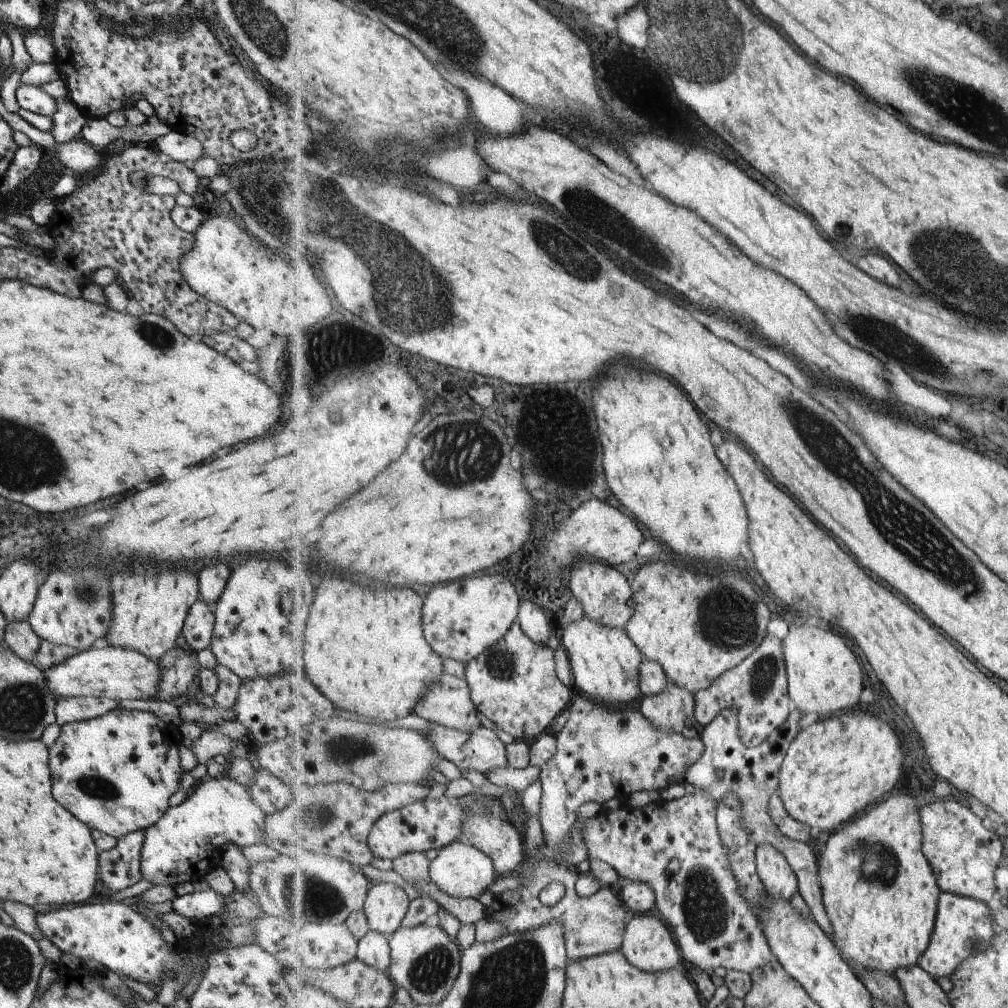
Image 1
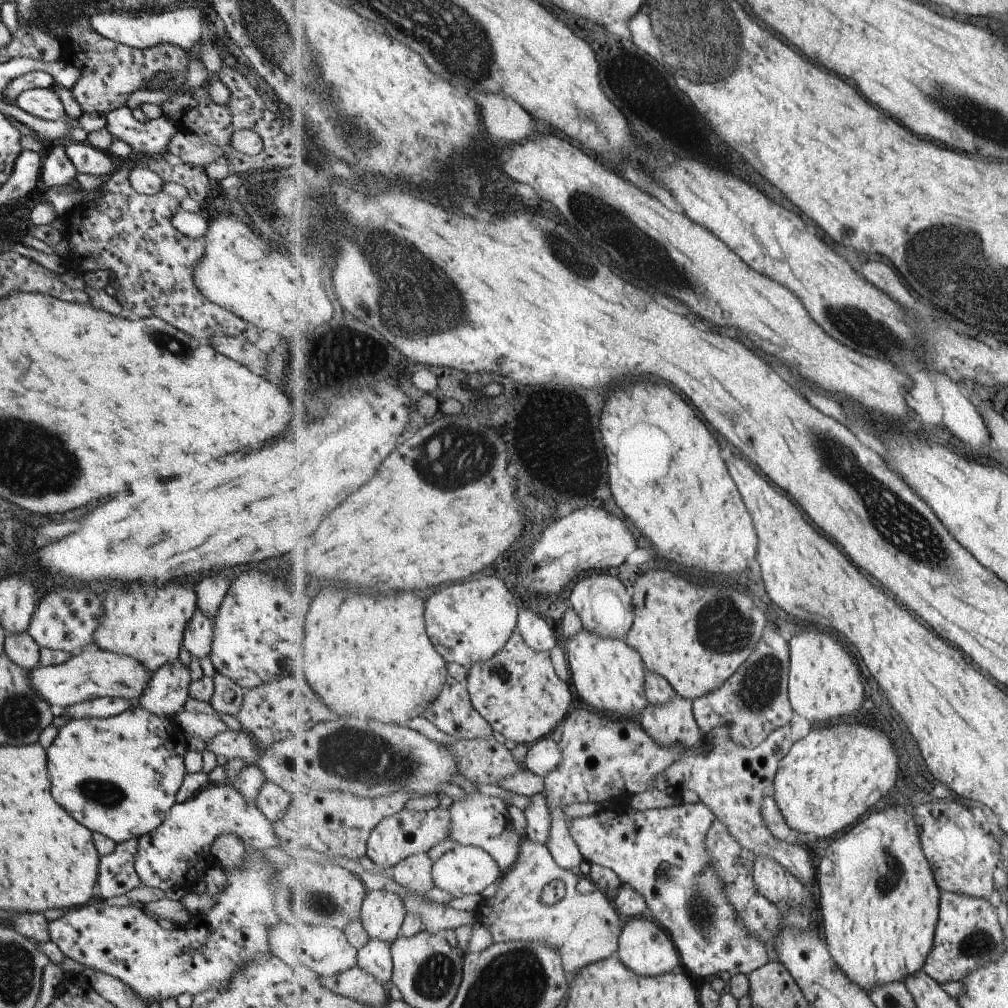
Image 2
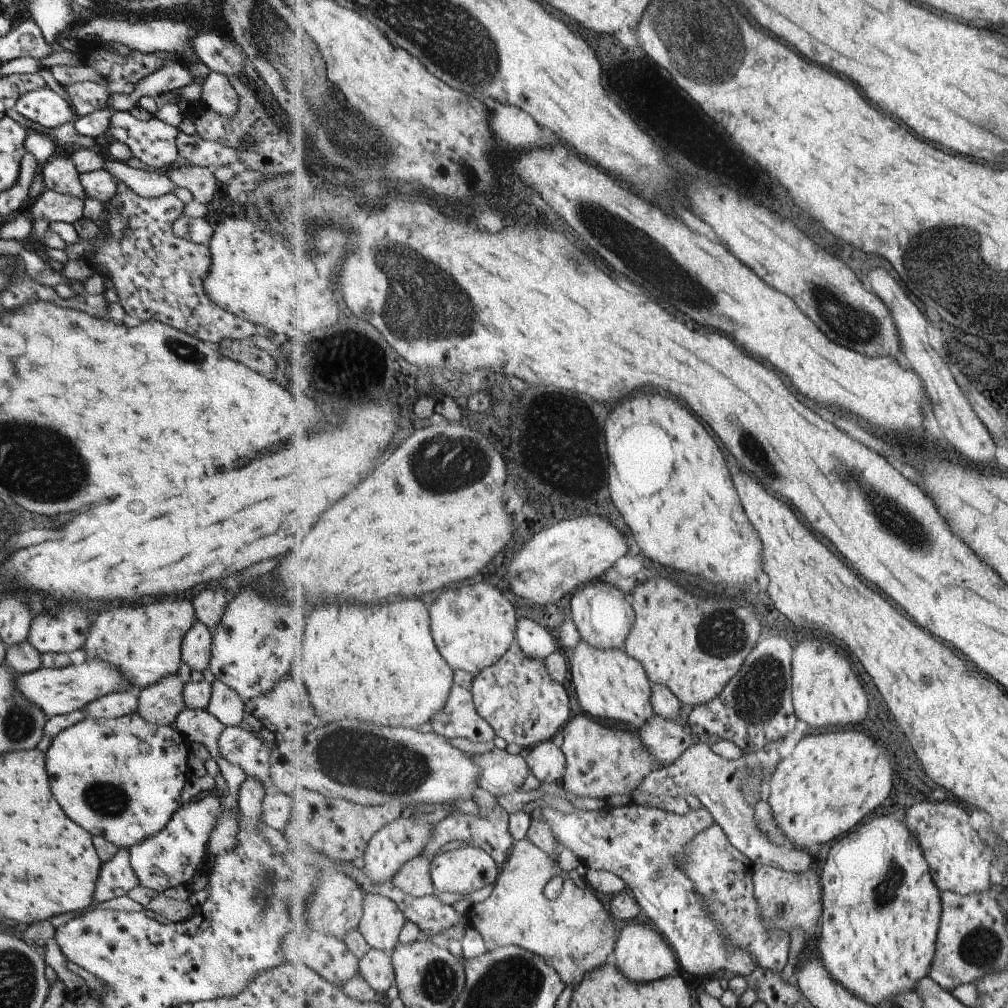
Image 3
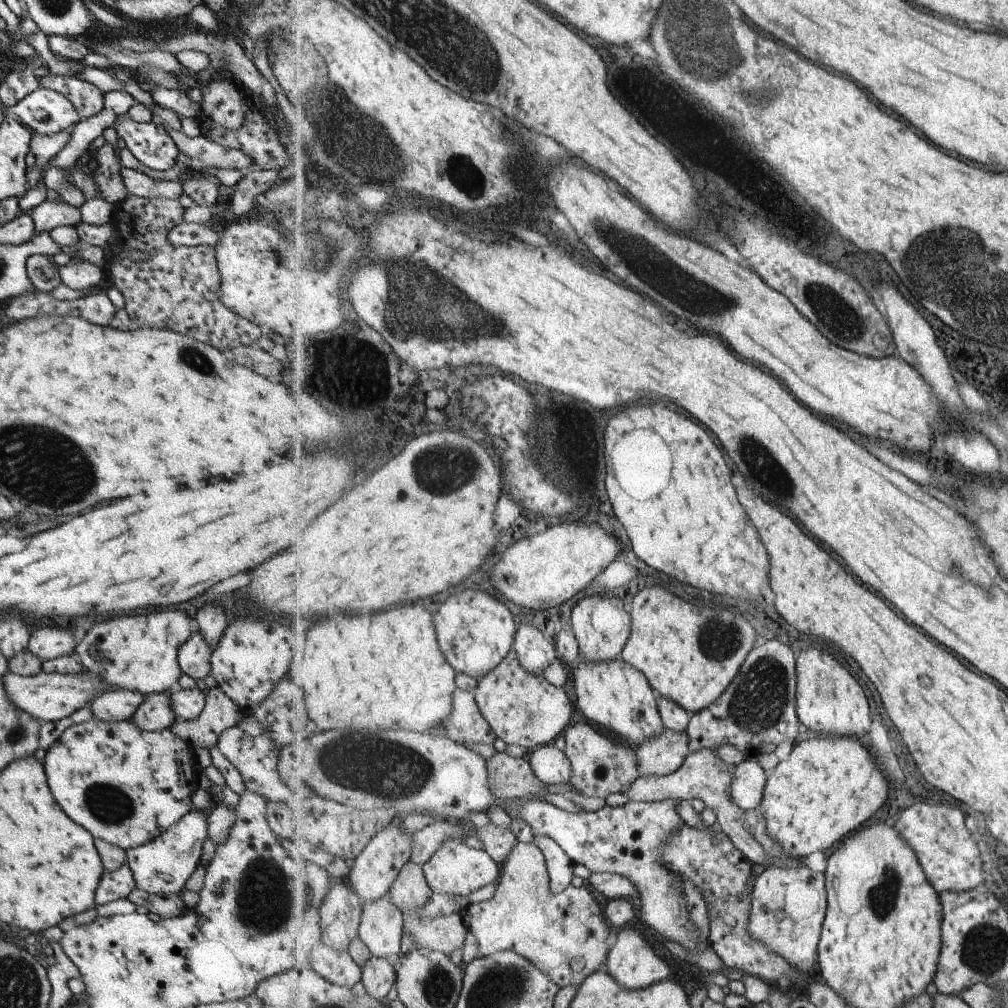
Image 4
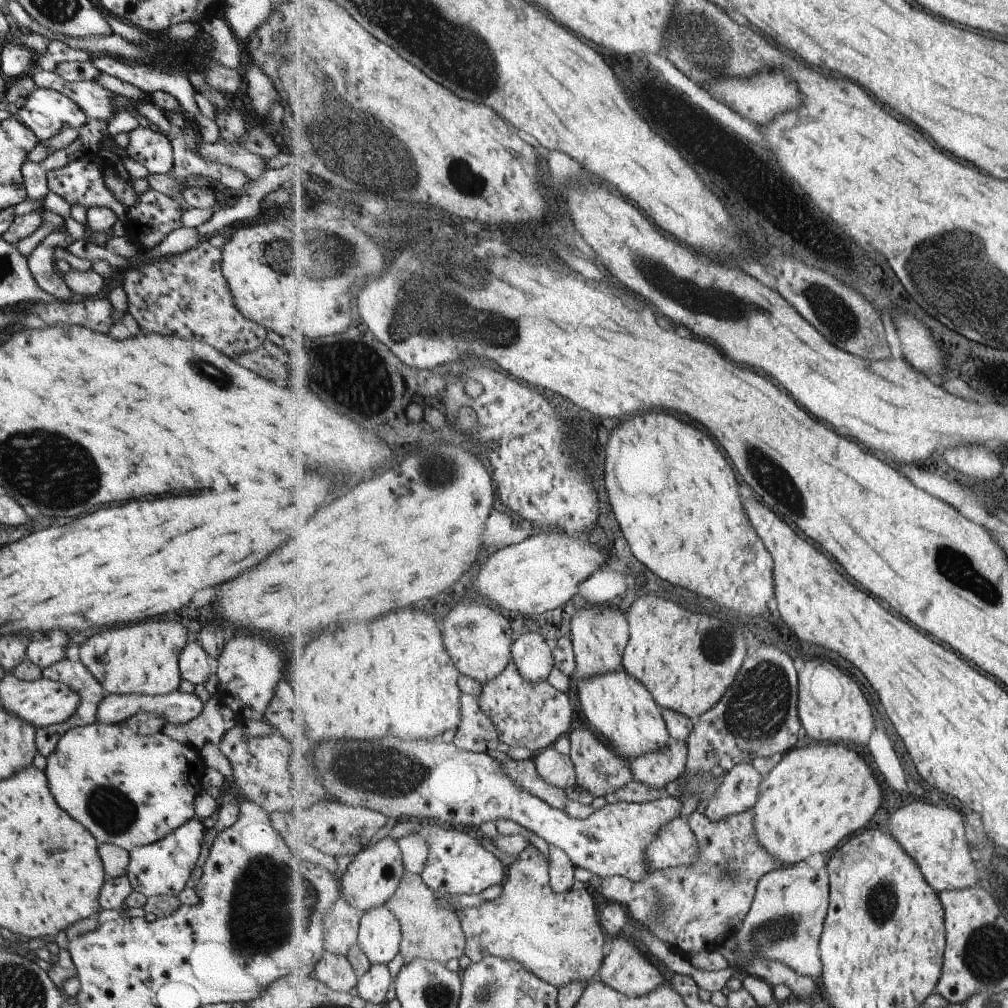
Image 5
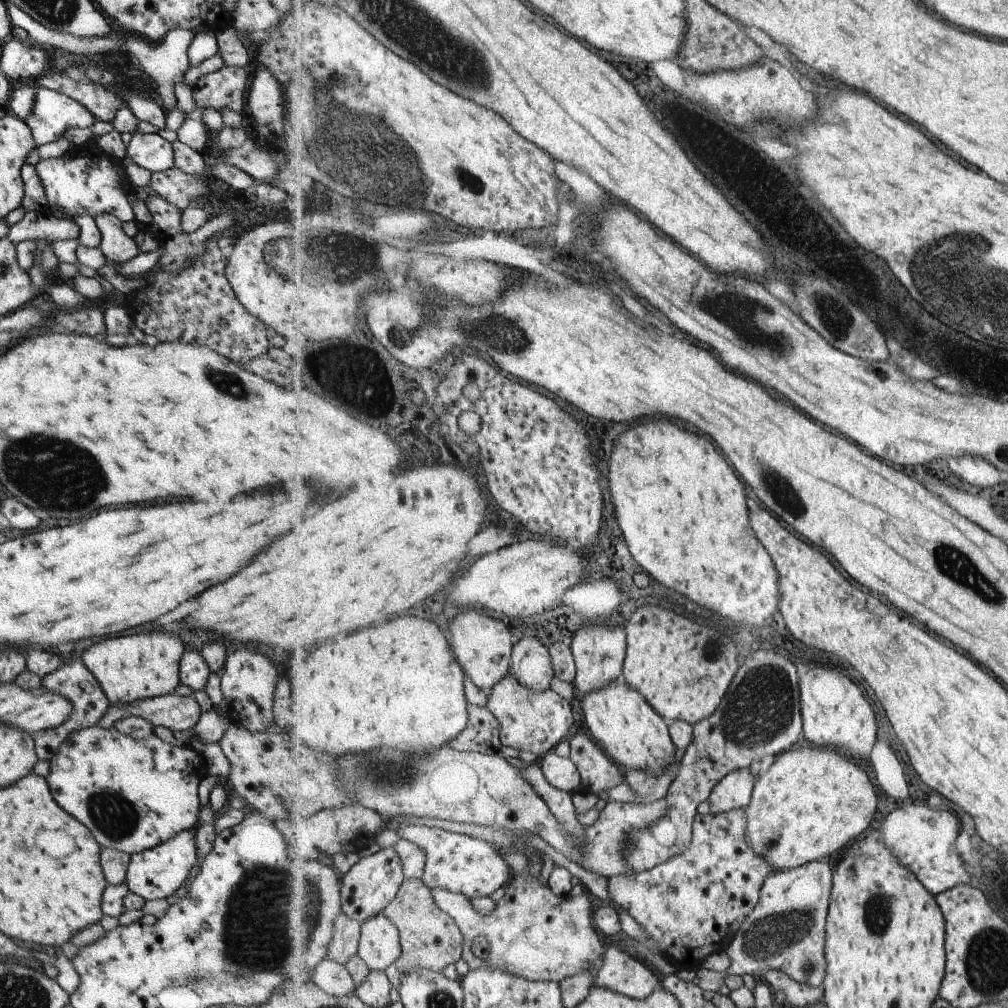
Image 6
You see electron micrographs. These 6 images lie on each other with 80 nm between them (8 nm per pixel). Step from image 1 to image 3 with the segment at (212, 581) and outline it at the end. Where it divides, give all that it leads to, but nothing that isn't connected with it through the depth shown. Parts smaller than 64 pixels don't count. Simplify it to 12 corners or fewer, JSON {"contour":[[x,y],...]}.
{"contour":[[223,588],[193,598],[194,616],[211,632],[225,608]]}

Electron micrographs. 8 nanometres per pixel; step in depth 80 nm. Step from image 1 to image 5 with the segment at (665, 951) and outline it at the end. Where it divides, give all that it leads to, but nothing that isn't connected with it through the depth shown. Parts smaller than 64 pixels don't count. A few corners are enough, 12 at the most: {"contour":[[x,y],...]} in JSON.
{"contour":[[611,938],[598,978],[630,997],[665,983],[635,945]]}

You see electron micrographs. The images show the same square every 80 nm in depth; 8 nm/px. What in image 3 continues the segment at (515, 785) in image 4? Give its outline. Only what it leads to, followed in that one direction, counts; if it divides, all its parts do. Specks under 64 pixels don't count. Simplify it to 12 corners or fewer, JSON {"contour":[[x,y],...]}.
{"contour":[[495,747],[469,756],[478,786],[491,795],[518,791],[526,758]]}

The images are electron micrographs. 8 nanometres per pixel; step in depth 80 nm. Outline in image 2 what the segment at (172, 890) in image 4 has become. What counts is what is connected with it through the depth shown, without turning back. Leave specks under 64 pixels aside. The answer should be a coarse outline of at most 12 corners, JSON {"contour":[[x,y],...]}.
{"contour":[[209,782],[137,839],[140,885],[165,891],[221,834],[274,854],[279,840],[254,802]]}

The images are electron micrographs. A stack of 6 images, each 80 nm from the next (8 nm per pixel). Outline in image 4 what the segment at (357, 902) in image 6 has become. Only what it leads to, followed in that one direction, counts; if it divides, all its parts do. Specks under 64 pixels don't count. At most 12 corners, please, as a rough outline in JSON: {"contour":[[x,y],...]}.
{"contour":[[389,825],[355,859],[347,882],[363,902],[388,898],[412,860],[414,834]]}

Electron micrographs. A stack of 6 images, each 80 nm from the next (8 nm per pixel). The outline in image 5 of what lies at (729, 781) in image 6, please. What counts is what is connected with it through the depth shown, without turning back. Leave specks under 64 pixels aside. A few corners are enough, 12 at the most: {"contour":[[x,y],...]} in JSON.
{"contour":[[753,764],[725,774],[703,815],[753,810],[765,779]]}

